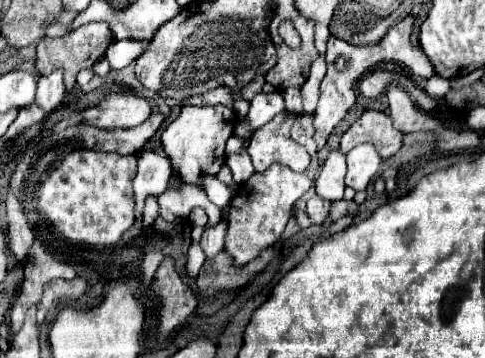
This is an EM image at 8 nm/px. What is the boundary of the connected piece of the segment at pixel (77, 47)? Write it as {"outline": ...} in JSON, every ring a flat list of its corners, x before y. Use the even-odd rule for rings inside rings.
{"outline":[[97,21,97,23,89,23,89,25,83,25,79,29,75,29,71,35,67,37,61,37,61,39,43,39,37,43,37,57,35,57,35,71,37,75,47,75,51,73,53,69,57,67,63,67,65,71,65,87,67,91,71,91,75,87,75,75,79,73,79,69,83,67,91,67,95,61,99,61,109,43,113,41,113,35,111,35,111,29,107,23,103,21]]}

